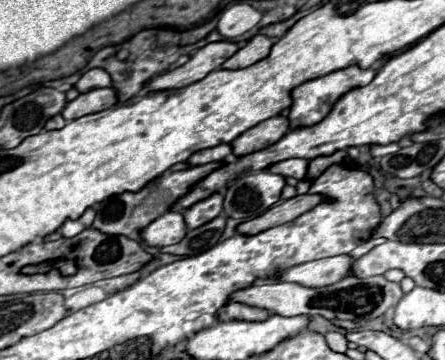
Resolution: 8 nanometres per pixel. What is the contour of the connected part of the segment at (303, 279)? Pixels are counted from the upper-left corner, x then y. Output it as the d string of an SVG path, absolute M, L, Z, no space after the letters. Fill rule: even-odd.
M349 254L311 260L311 262L289 268L281 276L281 280L283 282L295 282L301 286L311 286L311 288L321 288L321 286L335 284L337 280L349 276L353 270L353 262L355 262L355 258Z

